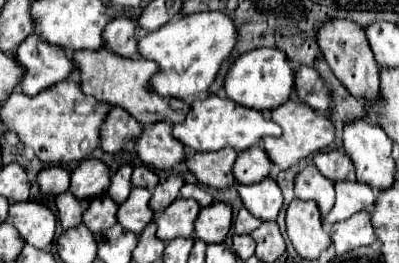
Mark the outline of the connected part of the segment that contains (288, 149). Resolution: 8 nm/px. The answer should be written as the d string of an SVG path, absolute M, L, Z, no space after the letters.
M291 97L289 101L285 101L285 105L279 105L279 109L271 109L269 115L271 115L271 121L281 125L283 133L281 137L265 137L263 149L269 155L271 163L279 165L279 169L289 169L299 159L327 149L335 137L335 127L329 121L329 117L317 115L313 109L309 109L309 105L305 105L303 101L297 101L297 97Z

